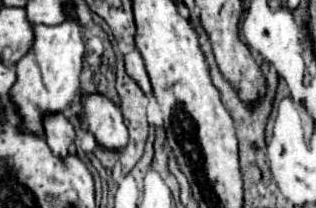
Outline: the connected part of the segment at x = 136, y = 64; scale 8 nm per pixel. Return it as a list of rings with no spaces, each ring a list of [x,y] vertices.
[[[132,50],[132,52],[128,52],[124,56],[124,66],[126,66],[126,74],[140,86],[140,90],[146,96],[152,96],[152,88],[150,88],[150,82],[148,82],[144,60],[142,60],[142,56],[140,56],[138,50]]]

